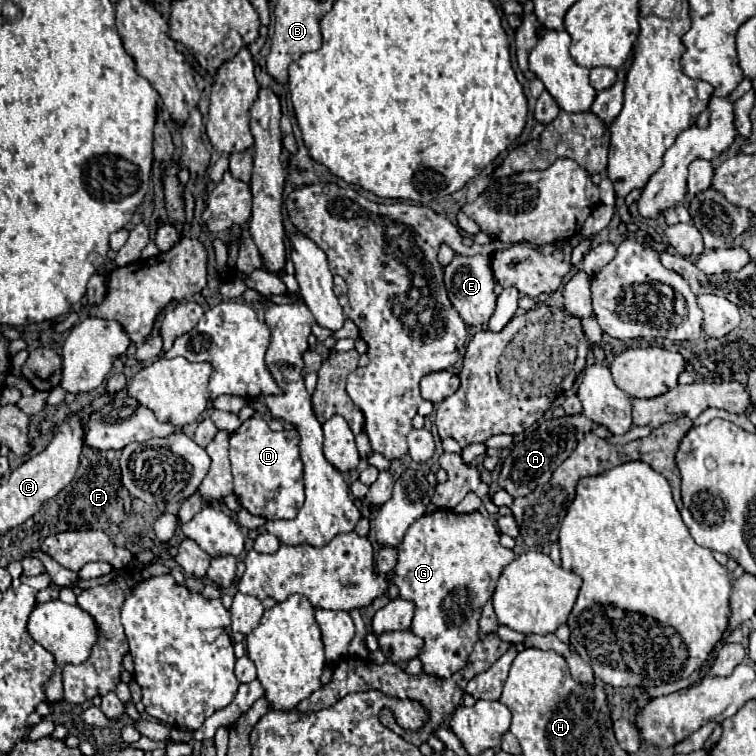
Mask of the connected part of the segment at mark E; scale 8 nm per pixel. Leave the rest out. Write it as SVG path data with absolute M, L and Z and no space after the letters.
M456 255L454 261L444 267L444 285L448 291L448 299L452 301L458 315L464 319L470 327L482 327L488 323L490 315L496 307L496 295L494 295L494 275L490 269L490 257L474 255L474 257L462 257Z

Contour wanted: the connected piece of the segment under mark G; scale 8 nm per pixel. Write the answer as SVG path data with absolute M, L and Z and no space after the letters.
M446 509L416 519L396 549L398 563L392 581L398 585L400 597L416 605L410 631L424 641L422 653L418 655L422 671L448 679L462 667L468 667L472 647L478 641L482 607L494 595L504 567L516 555L500 545L494 519L478 511L456 515Z

